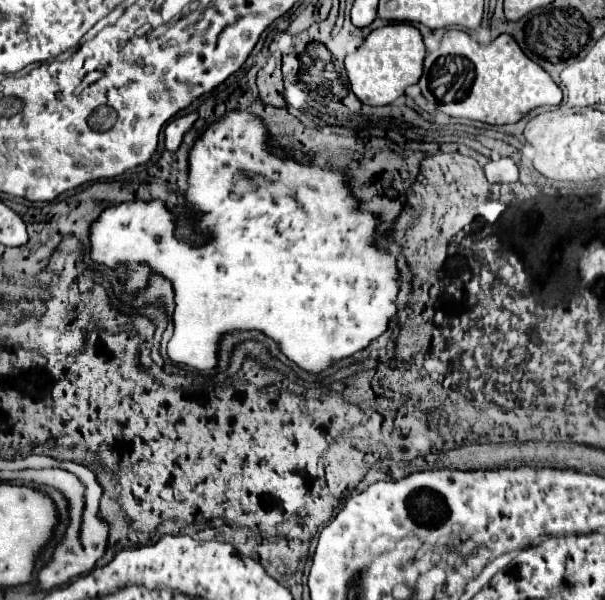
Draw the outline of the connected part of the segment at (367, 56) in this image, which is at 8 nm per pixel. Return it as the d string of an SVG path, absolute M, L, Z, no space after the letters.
M389 24L373 30L365 42L345 58L347 78L355 96L367 106L387 106L397 100L407 86L417 84L423 70L425 46L421 34L411 24Z

